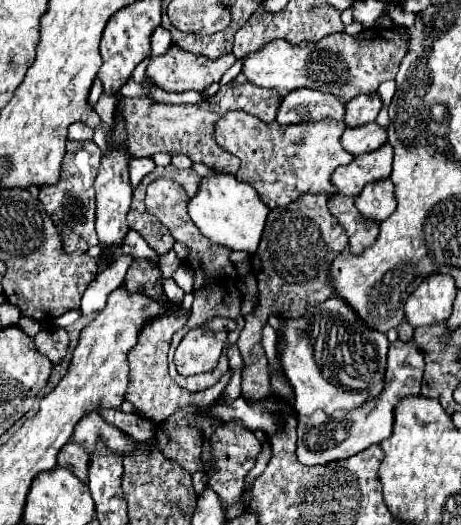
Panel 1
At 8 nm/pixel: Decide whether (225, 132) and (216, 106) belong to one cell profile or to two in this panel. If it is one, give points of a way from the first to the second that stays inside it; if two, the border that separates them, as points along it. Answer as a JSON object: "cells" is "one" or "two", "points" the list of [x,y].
{"cells":"two","points":[[237,158],[226,148],[217,144],[214,137],[215,126],[219,118],[231,110],[241,108],[243,112],[248,114]]}

